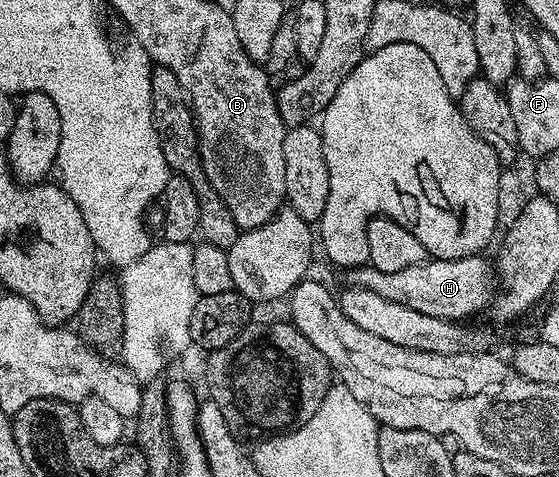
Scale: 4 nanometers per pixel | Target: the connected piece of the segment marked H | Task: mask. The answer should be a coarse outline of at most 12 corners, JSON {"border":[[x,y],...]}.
{"border":[[483,255],[429,258],[347,283],[430,318],[464,322],[498,291]]}

